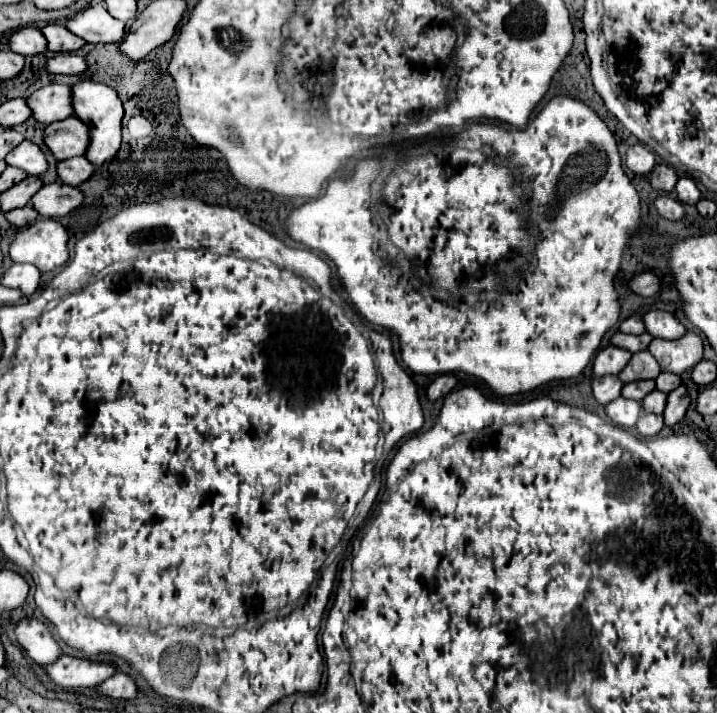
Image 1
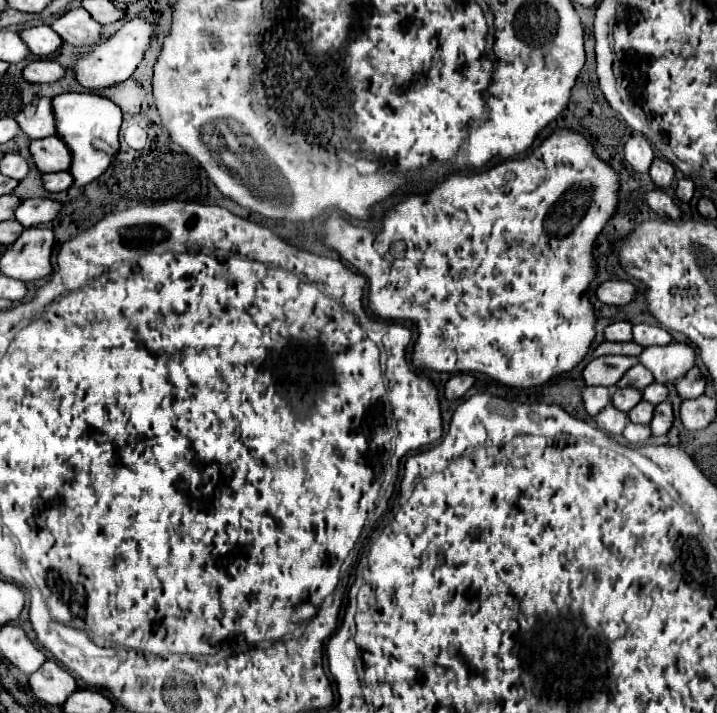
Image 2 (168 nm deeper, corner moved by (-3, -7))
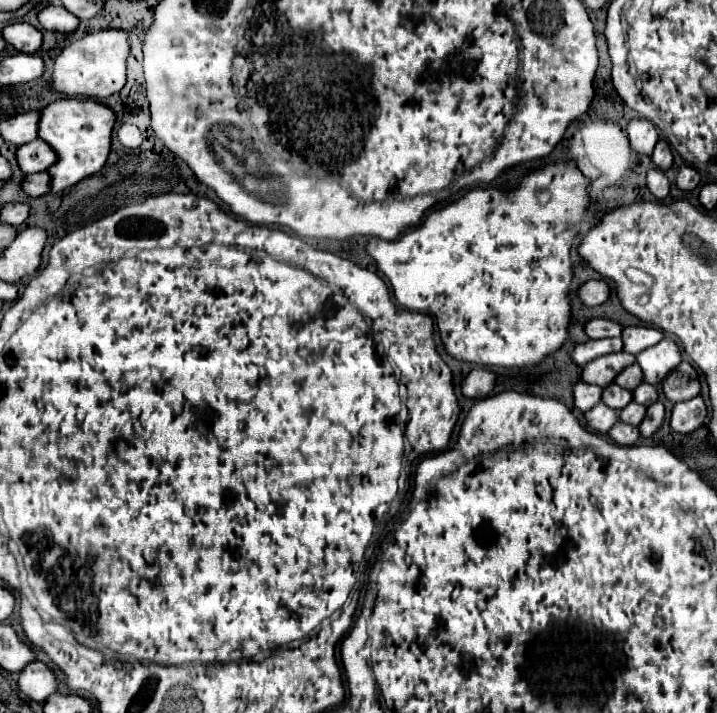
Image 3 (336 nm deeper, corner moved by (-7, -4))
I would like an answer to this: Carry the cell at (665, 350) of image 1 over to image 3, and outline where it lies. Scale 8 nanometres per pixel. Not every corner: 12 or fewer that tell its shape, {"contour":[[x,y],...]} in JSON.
{"contour":[[672,339],[636,355],[644,383],[658,385],[682,361]]}

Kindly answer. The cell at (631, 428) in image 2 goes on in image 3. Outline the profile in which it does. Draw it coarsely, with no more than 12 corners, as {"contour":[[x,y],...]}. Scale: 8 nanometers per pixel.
{"contour":[[618,421],[608,437],[620,445],[634,445],[640,433]]}

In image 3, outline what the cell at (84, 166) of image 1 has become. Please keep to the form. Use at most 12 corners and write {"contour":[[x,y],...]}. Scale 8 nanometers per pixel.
{"contour":[[48,173],[24,175],[20,183],[28,197],[50,191]]}

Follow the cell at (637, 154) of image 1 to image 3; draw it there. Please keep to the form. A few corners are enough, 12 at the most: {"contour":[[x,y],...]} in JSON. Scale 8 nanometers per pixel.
{"contour":[[630,119],[626,133],[636,153],[652,155],[658,129],[648,119]]}

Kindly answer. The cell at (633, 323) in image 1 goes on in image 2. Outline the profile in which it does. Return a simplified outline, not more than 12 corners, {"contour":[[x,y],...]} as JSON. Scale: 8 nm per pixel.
{"contour":[[614,322],[604,330],[606,340],[632,340],[630,322]]}

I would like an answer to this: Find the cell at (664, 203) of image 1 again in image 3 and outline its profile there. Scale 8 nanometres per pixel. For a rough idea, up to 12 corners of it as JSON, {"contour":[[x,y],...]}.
{"contour":[[650,169],[646,181],[656,199],[668,197],[670,183],[660,169]]}

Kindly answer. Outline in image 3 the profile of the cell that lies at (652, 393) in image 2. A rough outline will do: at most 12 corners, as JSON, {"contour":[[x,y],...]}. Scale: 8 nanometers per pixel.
{"contour":[[642,383],[632,399],[640,405],[652,405],[658,399],[656,387]]}

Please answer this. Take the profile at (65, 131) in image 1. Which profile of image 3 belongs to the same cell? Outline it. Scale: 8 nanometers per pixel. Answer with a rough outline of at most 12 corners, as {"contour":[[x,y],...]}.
{"contour":[[36,139],[16,149],[18,167],[28,173],[56,163],[48,143]]}

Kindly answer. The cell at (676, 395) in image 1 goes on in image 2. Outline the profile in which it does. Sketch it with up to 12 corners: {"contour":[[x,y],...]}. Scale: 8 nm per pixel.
{"contour":[[658,404],[650,422],[654,436],[664,436],[674,422],[672,404]]}

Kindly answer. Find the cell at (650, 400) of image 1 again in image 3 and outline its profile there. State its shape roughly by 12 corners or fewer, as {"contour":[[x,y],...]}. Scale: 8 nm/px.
{"contour":[[632,401],[618,413],[628,425],[638,425],[646,407]]}

